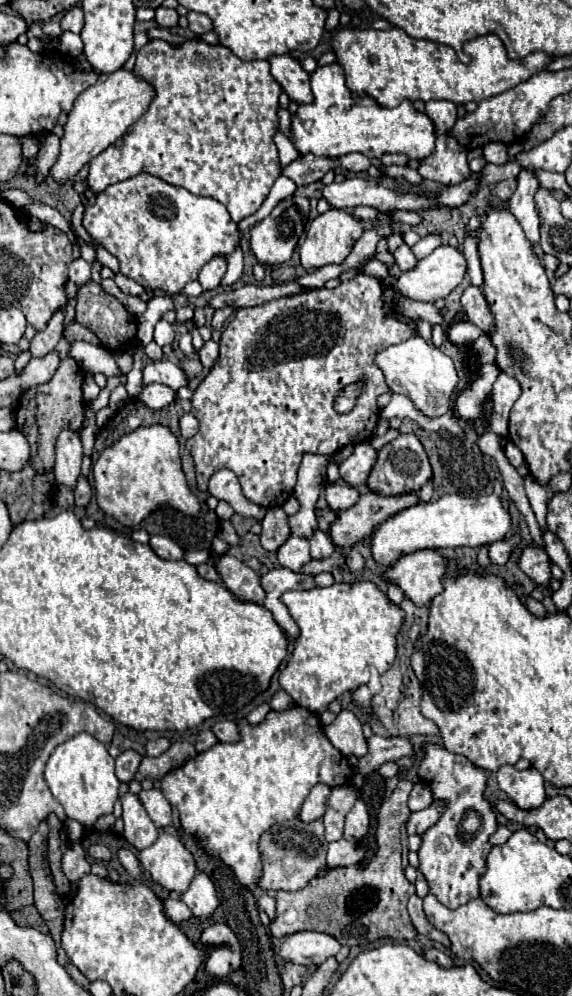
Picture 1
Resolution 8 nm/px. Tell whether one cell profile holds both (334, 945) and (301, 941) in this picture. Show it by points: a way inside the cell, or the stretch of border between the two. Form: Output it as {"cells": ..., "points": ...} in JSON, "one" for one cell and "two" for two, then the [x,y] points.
{"cells":"one","points":[[304,943]]}

